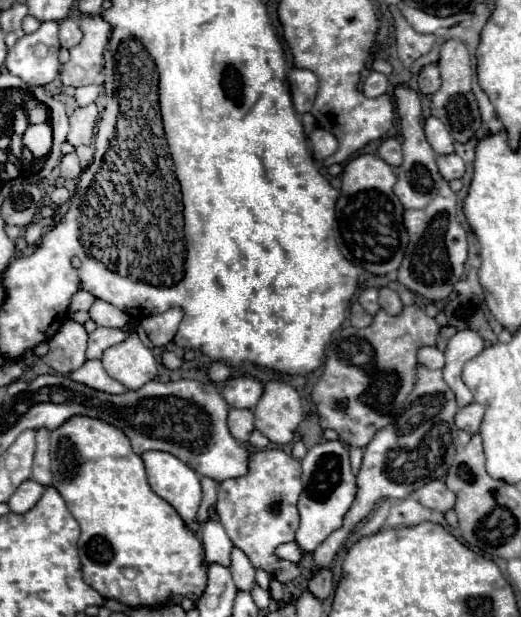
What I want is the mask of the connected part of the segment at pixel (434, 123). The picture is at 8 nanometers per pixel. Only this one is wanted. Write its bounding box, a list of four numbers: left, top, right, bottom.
[425,115,453,155]

